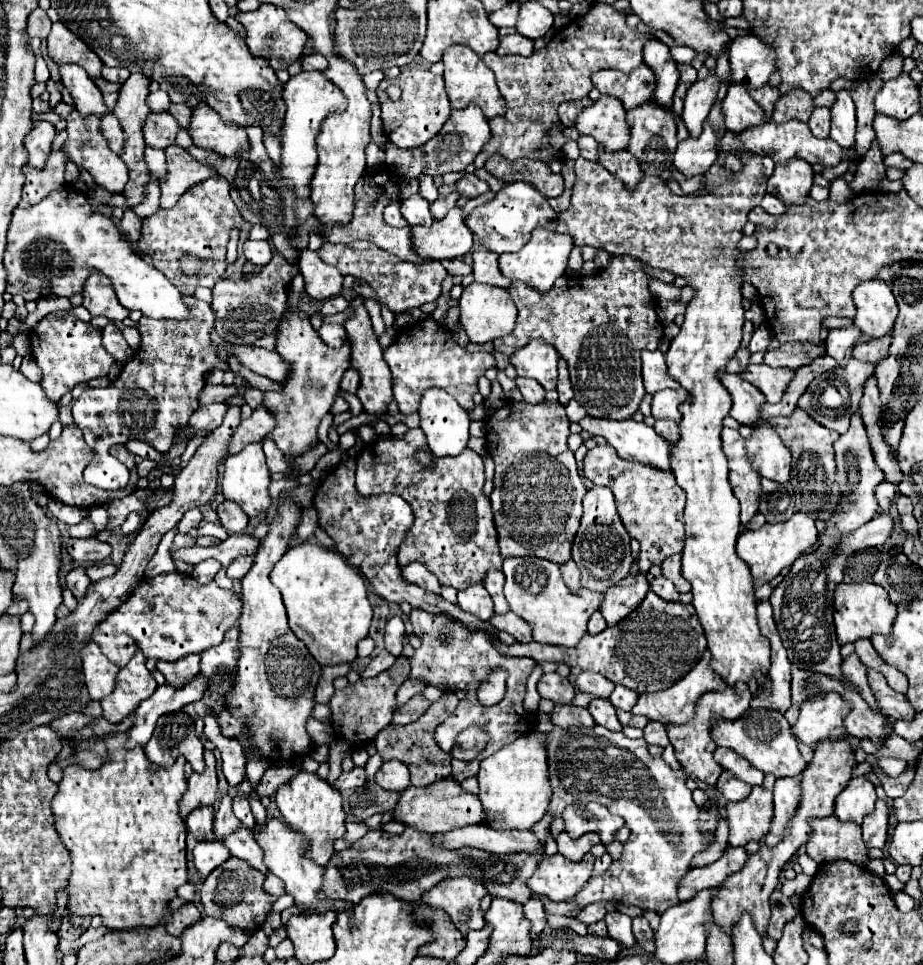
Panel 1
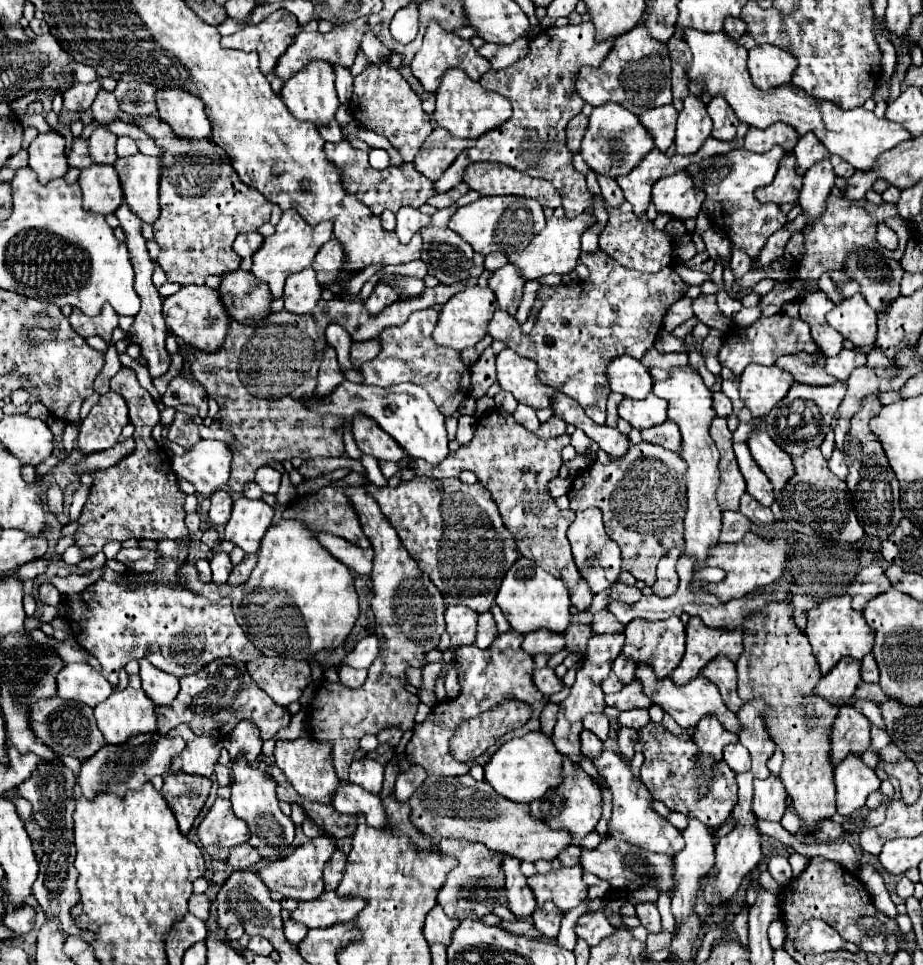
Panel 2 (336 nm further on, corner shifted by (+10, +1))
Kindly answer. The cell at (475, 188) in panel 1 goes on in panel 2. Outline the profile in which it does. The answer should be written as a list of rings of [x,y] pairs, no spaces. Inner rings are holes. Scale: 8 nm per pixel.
[[[459,183],[457,187],[453,187],[451,191],[447,191],[447,193],[437,193],[437,195],[433,195],[433,197],[429,197],[429,205],[433,205],[433,207],[437,207],[437,209],[443,209],[443,207],[449,207],[449,205],[453,205],[459,197],[463,197],[465,193],[469,191],[469,185],[467,183]]]

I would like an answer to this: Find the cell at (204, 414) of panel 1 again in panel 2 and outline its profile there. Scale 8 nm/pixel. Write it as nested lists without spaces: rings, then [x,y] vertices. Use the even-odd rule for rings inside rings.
[[[175,377],[167,391],[163,393],[163,403],[167,407],[193,405],[199,411],[199,417],[207,417],[207,393],[197,385],[197,381],[187,381],[185,377]]]

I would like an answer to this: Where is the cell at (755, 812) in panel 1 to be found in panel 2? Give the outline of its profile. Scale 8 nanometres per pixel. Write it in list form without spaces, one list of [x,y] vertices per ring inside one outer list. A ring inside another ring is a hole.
[[[771,775],[767,779],[757,779],[753,783],[753,815],[757,819],[769,819],[773,817],[773,821],[781,821],[783,813],[785,813],[785,787],[781,785],[779,777]]]

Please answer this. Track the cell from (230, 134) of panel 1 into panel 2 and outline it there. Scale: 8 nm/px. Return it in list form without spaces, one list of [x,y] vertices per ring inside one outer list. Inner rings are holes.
[[[181,89],[157,91],[159,119],[165,121],[175,135],[185,139],[209,139],[211,121],[203,111],[203,101]]]

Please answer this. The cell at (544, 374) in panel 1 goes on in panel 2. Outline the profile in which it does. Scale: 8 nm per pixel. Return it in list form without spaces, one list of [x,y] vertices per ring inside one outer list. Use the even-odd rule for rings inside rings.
[[[503,349],[497,355],[497,383],[501,389],[511,391],[517,401],[525,401],[535,409],[551,407],[555,389],[539,381],[537,363],[533,359],[519,357],[513,349]]]

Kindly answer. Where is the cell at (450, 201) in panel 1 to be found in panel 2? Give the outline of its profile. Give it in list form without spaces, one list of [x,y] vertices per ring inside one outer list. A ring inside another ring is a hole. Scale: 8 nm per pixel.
[[[457,205],[439,209],[437,213],[431,215],[431,223],[427,227],[421,229],[421,237],[423,237],[423,255],[421,261],[427,263],[429,275],[437,277],[443,285],[451,285],[455,281],[467,279],[469,277],[469,269],[473,267],[471,259],[473,259],[473,249],[469,249],[469,245],[465,245],[465,241],[461,241],[461,237],[457,237],[457,233],[453,233],[447,223],[451,219],[451,215],[457,211]]]

